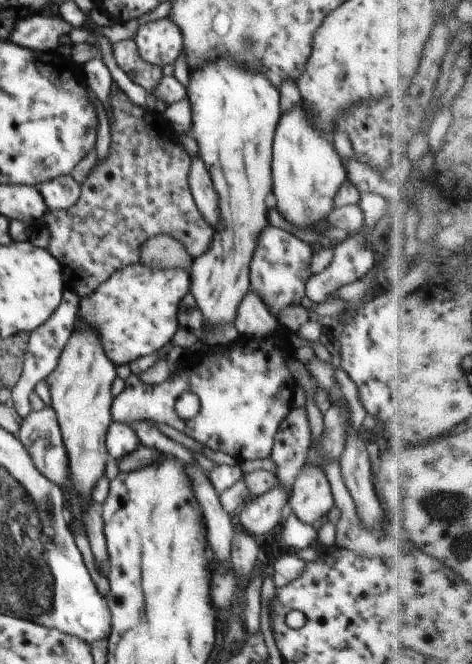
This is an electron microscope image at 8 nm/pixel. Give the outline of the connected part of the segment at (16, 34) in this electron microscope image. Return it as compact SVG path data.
M36 13L16 21L8 39L34 52L60 51L60 38L72 28L63 18Z

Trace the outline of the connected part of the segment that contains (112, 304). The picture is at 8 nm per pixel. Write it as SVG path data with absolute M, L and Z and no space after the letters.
M141 262L126 266L117 270L108 280L105 280L96 290L86 297L80 299L78 306L76 325L88 326L92 328L100 342L104 354L115 367L127 365L134 360L149 355L160 350L168 342L172 342L172 338L178 329L178 306L180 300L188 294L190 290L190 273L179 268L174 270L154 270L146 268Z

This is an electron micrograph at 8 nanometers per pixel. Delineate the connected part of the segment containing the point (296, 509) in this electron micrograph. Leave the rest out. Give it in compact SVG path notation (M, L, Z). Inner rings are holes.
M305 464L301 468L288 504L300 522L310 525L335 507L332 488L322 467Z

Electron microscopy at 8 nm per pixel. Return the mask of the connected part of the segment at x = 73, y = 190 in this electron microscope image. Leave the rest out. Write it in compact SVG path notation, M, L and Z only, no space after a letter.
M68 174L42 182L38 189L49 210L62 210L70 208L80 198L82 184Z

